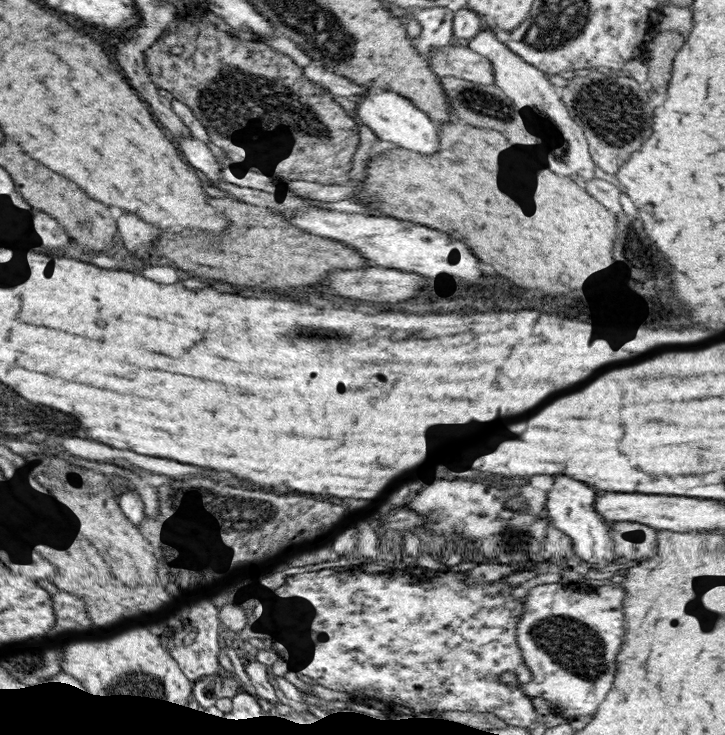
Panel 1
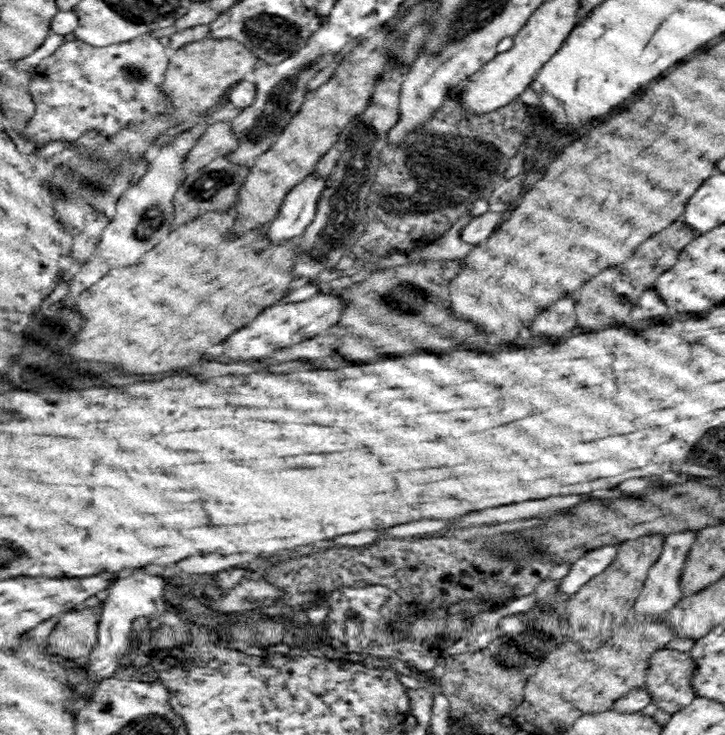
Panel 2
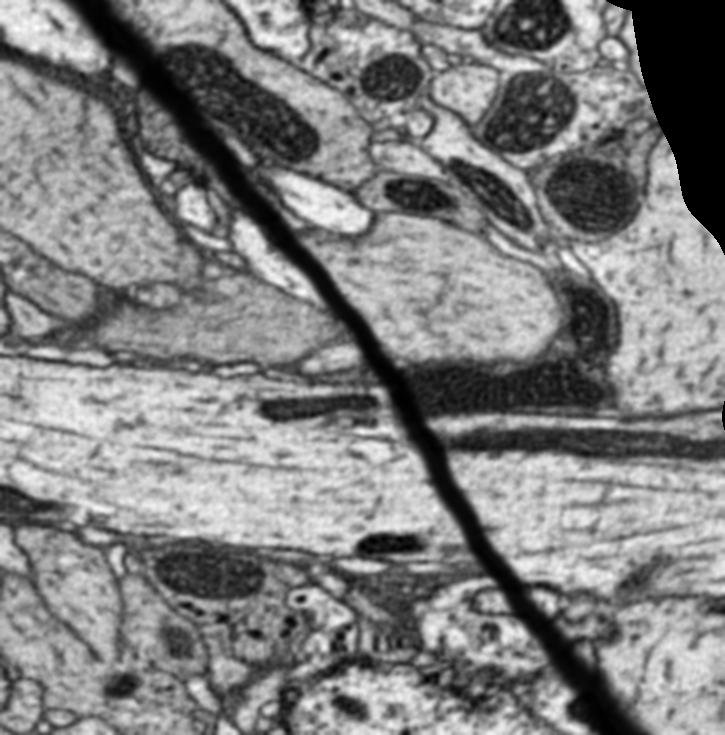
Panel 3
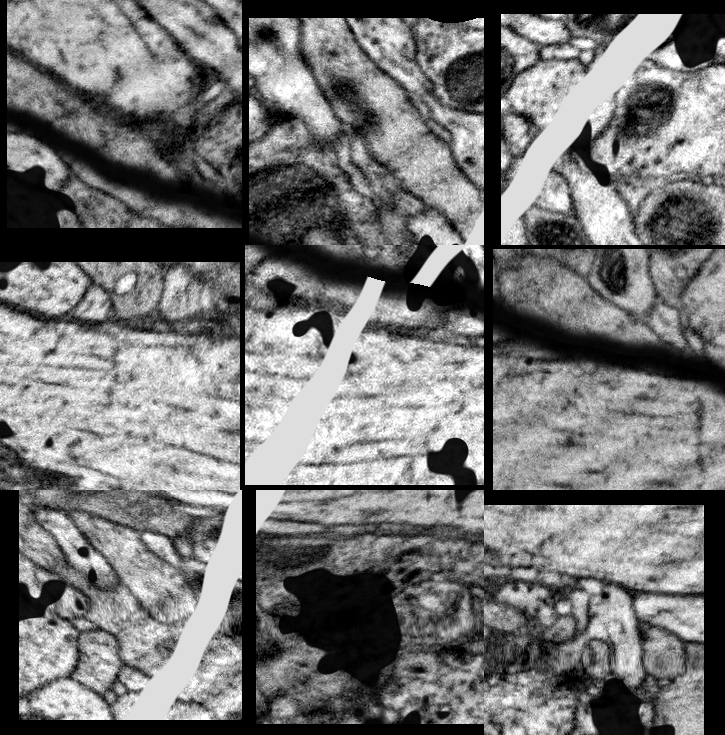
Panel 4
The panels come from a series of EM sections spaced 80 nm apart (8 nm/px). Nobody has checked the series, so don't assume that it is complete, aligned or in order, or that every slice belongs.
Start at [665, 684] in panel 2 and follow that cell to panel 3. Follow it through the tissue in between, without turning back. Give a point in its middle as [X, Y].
[24, 710]

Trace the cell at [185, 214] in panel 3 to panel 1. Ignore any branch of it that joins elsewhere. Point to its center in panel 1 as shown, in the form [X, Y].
[194, 153]

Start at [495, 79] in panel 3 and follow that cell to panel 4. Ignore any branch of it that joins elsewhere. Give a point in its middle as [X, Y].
[551, 94]

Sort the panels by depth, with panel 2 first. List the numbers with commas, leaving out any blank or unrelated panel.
2, 4, 1, 3

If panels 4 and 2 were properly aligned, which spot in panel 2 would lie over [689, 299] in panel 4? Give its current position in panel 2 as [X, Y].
[73, 243]

